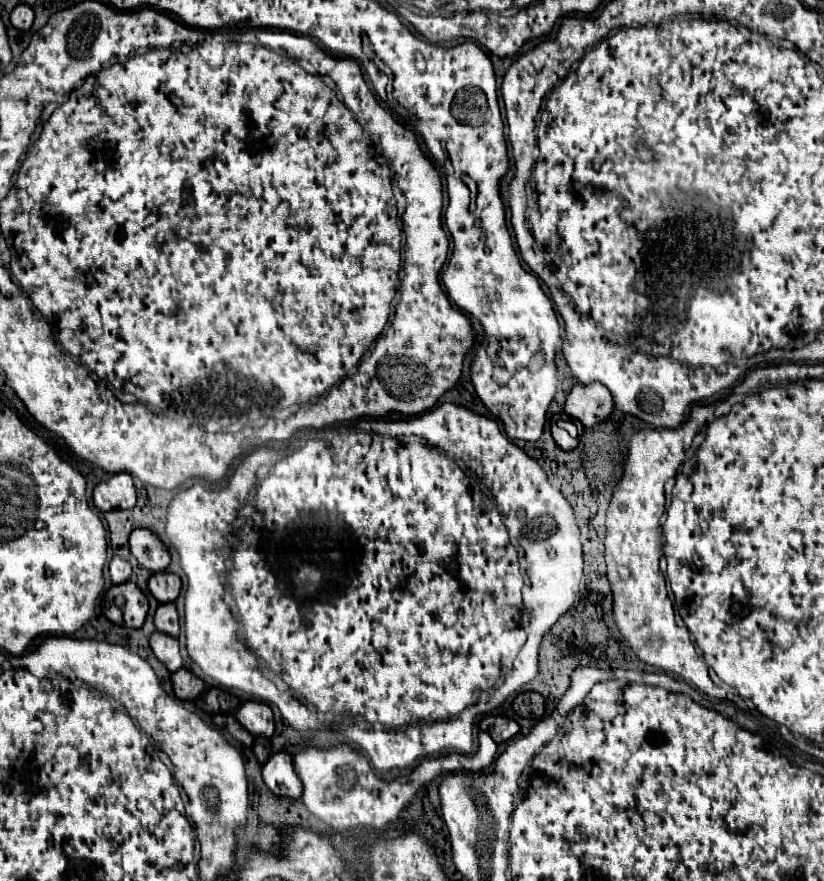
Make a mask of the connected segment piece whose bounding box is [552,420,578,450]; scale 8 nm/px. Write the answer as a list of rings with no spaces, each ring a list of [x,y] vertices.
[[[552,420],[552,436],[554,436],[556,444],[558,444],[562,450],[572,450],[572,448],[578,446],[578,438],[572,438],[566,430],[558,428],[554,420]]]

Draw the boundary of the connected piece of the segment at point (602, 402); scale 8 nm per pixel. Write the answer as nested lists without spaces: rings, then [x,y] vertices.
[[[600,382],[574,384],[566,396],[564,412],[582,422],[582,426],[594,426],[610,416],[614,408],[612,394]]]

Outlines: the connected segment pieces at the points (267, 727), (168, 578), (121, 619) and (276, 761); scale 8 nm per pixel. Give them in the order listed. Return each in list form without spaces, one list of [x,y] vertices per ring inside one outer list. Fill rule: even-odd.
[[[244,702],[238,712],[236,712],[236,720],[254,736],[266,736],[270,738],[274,734],[274,718],[272,718],[272,710],[268,704],[264,702]]]
[[[156,572],[148,580],[148,588],[158,602],[174,602],[180,594],[180,578],[170,572]]]
[[[134,582],[114,584],[102,598],[102,610],[118,626],[140,628],[148,612],[148,600]]]
[[[274,752],[268,758],[268,762],[262,766],[262,778],[276,796],[302,796],[302,782],[292,766],[292,756],[286,752]]]

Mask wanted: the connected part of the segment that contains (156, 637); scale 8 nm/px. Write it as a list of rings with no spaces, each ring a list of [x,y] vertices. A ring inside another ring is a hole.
[[[152,632],[150,634],[150,646],[156,658],[170,670],[176,672],[182,666],[182,656],[178,650],[178,640],[174,636],[168,636],[164,632]]]

